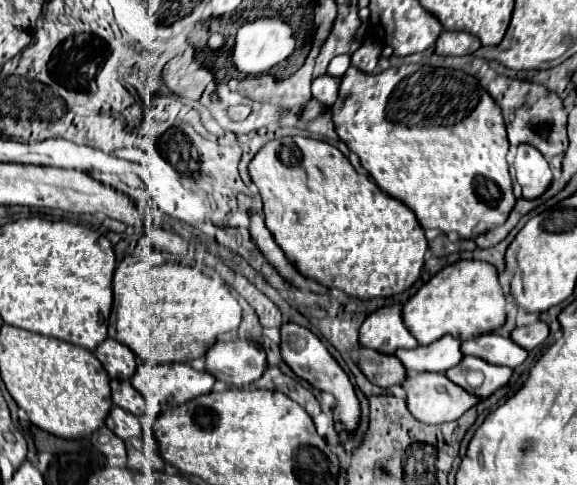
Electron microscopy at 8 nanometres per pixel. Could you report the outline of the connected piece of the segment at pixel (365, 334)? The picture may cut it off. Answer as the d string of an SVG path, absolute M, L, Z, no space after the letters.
M393 303L373 311L361 325L359 343L387 355L397 347L415 349L419 345L403 323L403 303Z

